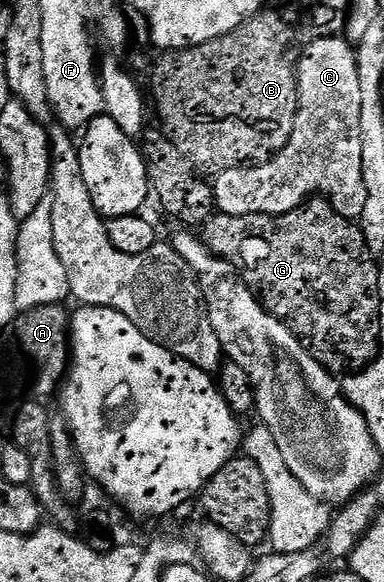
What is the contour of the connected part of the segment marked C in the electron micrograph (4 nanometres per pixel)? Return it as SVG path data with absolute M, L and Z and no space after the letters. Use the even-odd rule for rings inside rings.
M343 36L316 37L303 50L296 79L300 83L300 106L294 119L294 131L286 147L275 157L251 167L226 169L215 174L216 209L226 215L288 213L309 197L322 196L344 217L359 219L366 207L366 183L362 183L362 83L357 50Z

